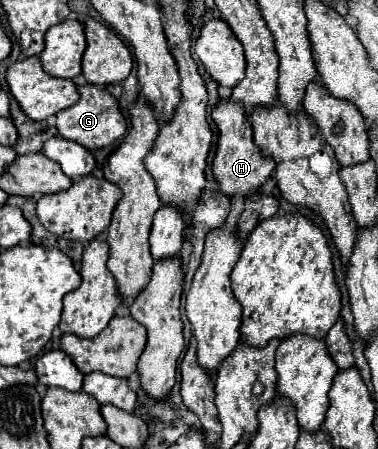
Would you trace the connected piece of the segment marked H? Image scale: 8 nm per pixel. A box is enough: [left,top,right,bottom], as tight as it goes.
[211,97,275,197]

